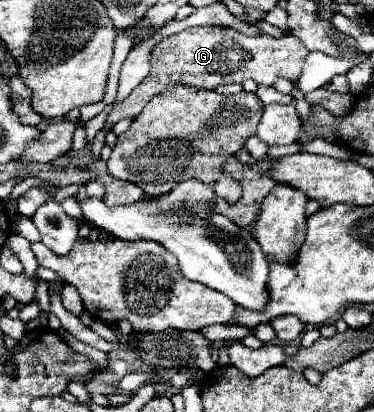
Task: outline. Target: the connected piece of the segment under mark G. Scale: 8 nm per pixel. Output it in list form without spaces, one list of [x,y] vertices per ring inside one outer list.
[[[191,26],[175,36],[161,40],[151,52],[151,72],[149,76],[121,102],[109,116],[105,126],[111,128],[121,118],[135,118],[151,96],[161,94],[169,84],[189,84],[205,90],[213,90],[219,84],[241,84],[245,80],[255,80],[257,84],[275,84],[279,78],[295,82],[301,76],[307,58],[305,46],[295,36],[273,38],[269,34],[247,36],[227,26]]]

